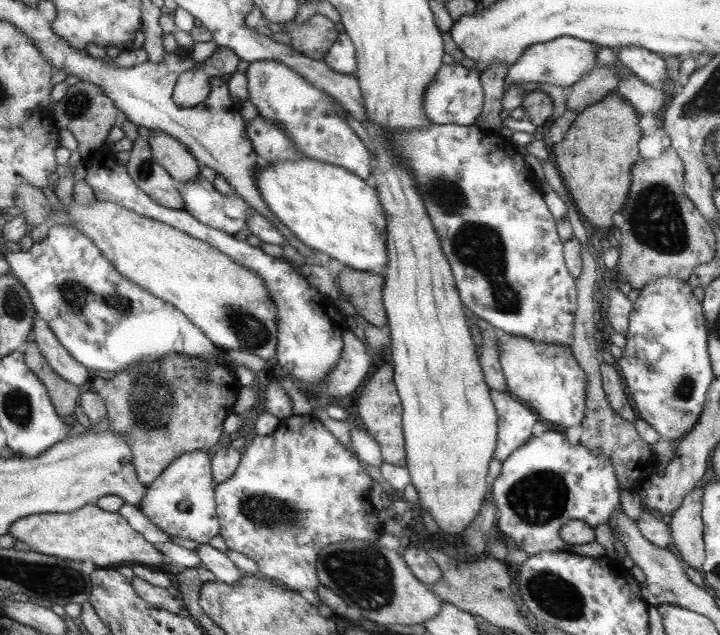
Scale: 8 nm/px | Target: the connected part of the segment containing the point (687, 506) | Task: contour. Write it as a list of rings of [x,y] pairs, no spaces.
[[[702,487],[692,488],[692,491],[688,495],[685,495],[681,506],[677,507],[677,510],[674,510],[670,515],[671,519],[668,526],[673,546],[681,554],[682,561],[687,566],[698,571],[702,571],[704,564],[704,525],[700,516],[700,512],[702,511],[702,496]]]

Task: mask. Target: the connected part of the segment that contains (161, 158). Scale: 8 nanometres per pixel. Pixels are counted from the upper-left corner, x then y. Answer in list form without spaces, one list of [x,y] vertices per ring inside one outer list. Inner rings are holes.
[[[150,132],[148,143],[156,161],[168,171],[176,182],[193,182],[201,167],[198,162],[174,138],[162,132]]]

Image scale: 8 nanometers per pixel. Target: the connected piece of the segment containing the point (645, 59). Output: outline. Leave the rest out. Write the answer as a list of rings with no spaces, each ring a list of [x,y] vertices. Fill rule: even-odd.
[[[638,46],[618,48],[618,61],[645,84],[658,87],[665,80],[663,59]]]

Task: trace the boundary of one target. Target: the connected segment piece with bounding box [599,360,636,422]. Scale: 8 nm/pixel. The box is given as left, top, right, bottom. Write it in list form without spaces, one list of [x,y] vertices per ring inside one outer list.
[[[599,363],[600,380],[602,383],[602,391],[605,393],[611,408],[626,421],[634,421],[636,419],[635,410],[631,407],[629,396],[624,391],[624,384],[620,384],[621,379],[609,363]]]

